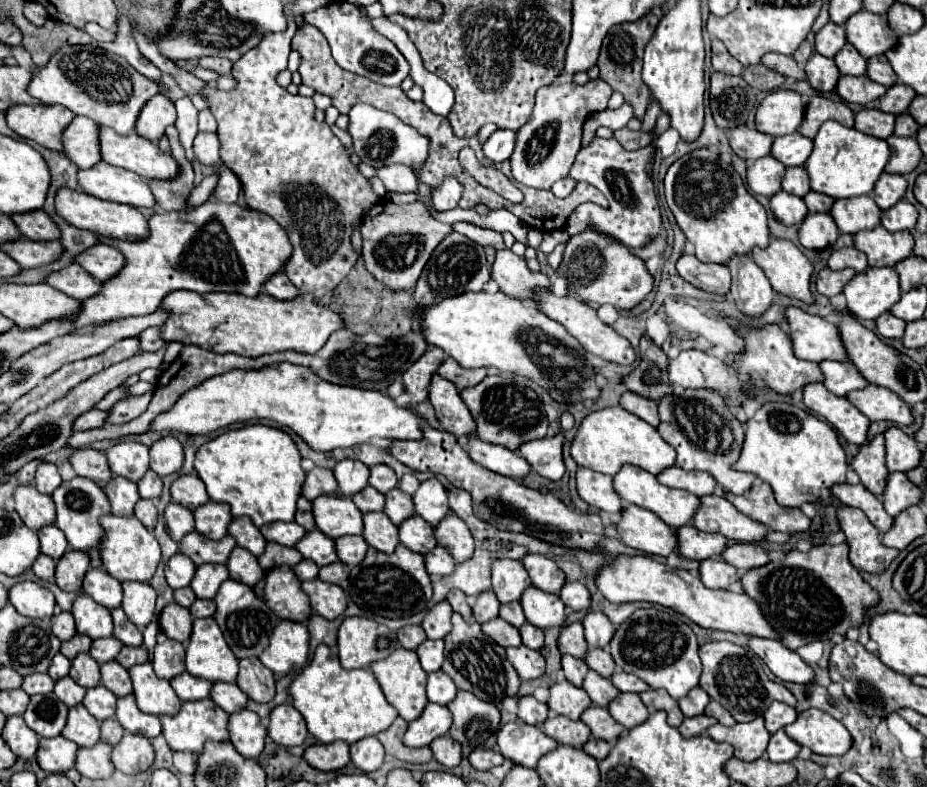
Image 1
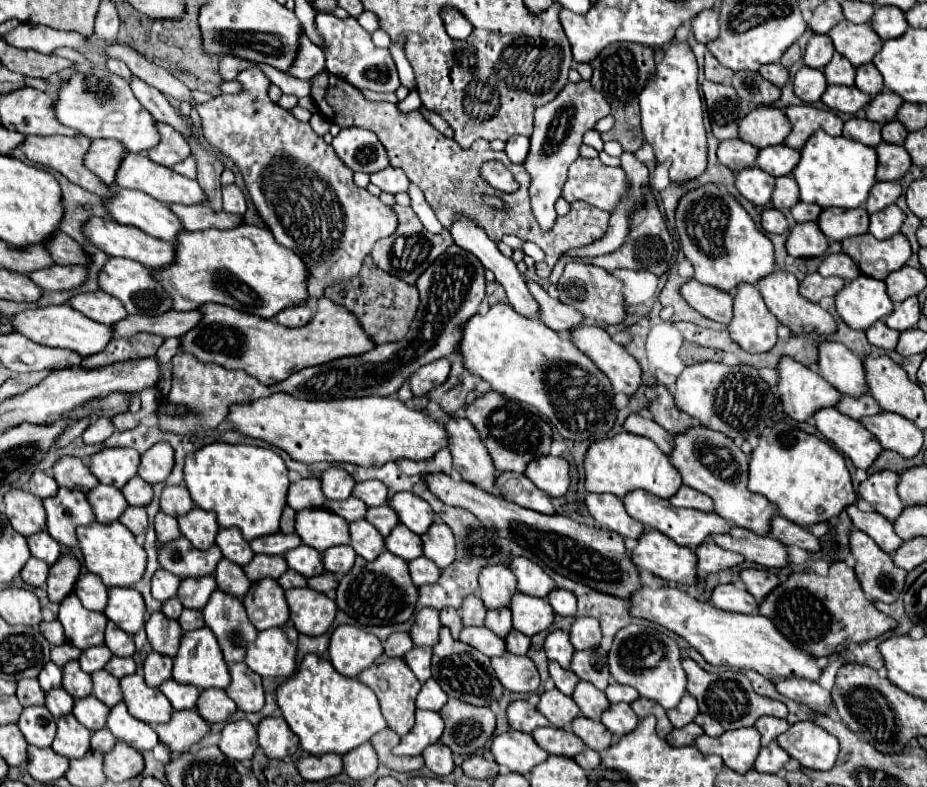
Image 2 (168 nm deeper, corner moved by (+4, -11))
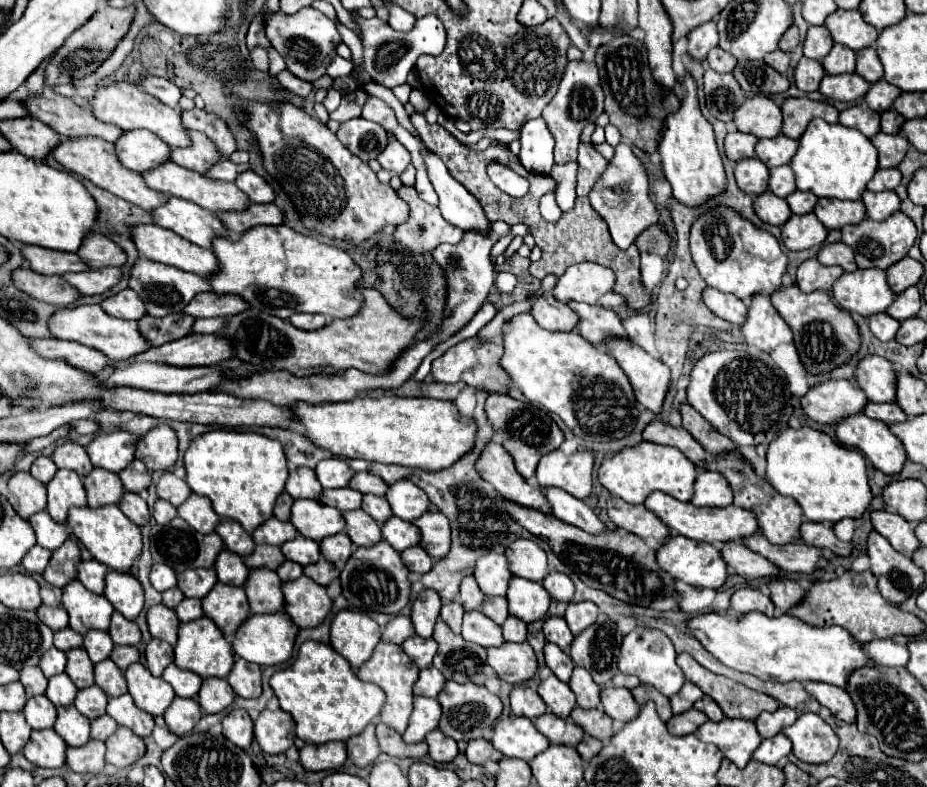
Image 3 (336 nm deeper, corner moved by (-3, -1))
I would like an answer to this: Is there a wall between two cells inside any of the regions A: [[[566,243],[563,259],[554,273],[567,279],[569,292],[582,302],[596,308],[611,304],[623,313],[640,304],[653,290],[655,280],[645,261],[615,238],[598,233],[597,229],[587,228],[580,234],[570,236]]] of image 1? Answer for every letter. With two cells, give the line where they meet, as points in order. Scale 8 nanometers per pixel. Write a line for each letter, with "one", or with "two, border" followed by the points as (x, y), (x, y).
A: one

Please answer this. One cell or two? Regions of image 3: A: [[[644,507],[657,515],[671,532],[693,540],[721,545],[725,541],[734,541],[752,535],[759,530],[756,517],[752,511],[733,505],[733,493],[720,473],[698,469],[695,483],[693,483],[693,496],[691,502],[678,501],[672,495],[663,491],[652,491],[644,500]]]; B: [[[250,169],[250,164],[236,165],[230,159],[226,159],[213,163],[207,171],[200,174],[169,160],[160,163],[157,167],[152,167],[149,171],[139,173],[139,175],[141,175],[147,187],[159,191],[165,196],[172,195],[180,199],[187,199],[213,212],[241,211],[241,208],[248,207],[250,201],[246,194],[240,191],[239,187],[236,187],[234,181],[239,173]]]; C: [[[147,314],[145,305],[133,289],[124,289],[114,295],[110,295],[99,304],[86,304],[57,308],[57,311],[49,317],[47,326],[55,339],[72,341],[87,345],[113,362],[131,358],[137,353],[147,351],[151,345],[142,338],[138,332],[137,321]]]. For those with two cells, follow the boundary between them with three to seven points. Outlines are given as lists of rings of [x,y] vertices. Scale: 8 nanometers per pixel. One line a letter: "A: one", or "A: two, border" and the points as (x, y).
A: two, border (690, 502), (698, 506), (728, 506), (732, 504)
B: two, border (200, 174), (210, 178), (220, 178), (233, 182)
C: two, border (99, 304), (111, 316), (132, 319), (136, 322)

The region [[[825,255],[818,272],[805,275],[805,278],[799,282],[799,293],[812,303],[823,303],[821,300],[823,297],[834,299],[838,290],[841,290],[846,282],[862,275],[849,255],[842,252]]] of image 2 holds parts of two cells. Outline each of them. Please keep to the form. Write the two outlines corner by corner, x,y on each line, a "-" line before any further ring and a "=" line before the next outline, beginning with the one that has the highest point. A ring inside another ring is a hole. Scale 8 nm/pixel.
842,252
834,255
825,255
825,260
818,267
818,273
822,277
836,276
848,282
862,275
849,255
=
813,272
805,275
805,278
799,282
799,293
808,301
821,304
823,297
834,299
838,290
844,285
846,281
841,277
822,277
818,272

